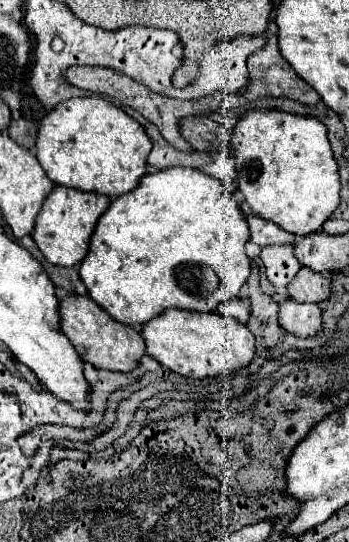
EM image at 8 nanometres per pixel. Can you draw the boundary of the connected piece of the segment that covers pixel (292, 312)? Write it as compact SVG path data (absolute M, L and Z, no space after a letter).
M289 298L279 304L279 324L299 338L315 336L321 330L321 308L319 304L293 302Z

